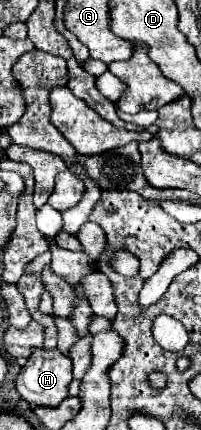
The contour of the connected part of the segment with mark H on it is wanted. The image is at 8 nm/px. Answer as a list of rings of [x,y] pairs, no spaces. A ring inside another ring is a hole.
[[[36,348],[16,378],[18,394],[36,406],[56,406],[68,396],[72,360],[60,350]]]

